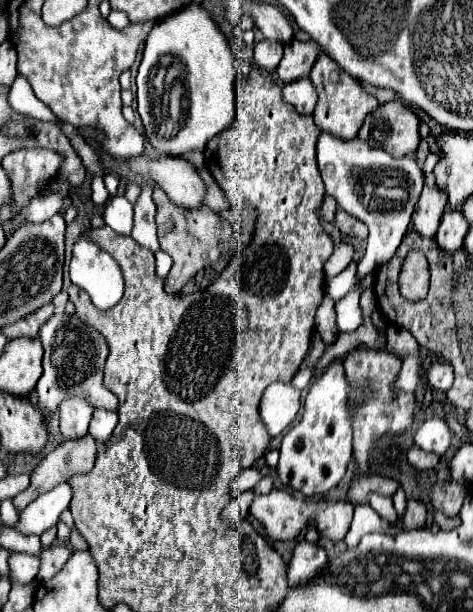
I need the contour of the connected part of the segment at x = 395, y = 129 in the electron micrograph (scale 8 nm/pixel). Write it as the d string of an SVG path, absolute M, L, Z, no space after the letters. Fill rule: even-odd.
M392 100L392 102L378 104L378 108L366 116L366 120L358 132L358 138L366 140L372 148L382 148L390 156L400 158L400 156L416 152L416 148L420 144L418 126L420 126L420 118L414 114L414 110L410 106L406 106L402 100Z

